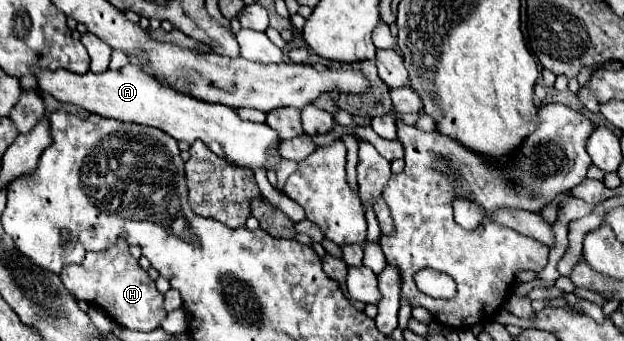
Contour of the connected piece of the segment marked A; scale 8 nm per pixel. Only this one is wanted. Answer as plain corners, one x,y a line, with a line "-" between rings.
127,63
119,71
111,71
111,69
107,69
105,73
87,71
85,75
63,69
47,71
39,67
33,67
31,71
37,77
37,91
41,95
49,93
59,103
71,103
101,117
157,127
177,141
193,143
195,139
201,139
215,155
225,157
241,167
257,169
265,165
277,169
279,163
277,159
267,161
267,149
273,147
279,139
271,127
267,127
265,123
243,121
231,107
201,103
189,95
173,91
169,85
163,85
155,77
147,75
139,65

